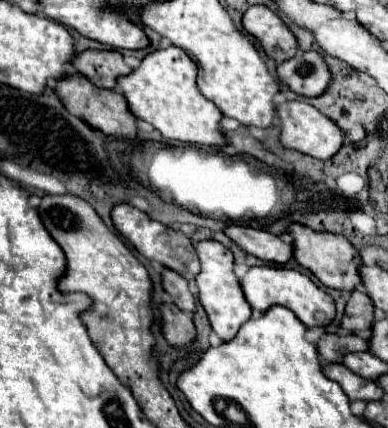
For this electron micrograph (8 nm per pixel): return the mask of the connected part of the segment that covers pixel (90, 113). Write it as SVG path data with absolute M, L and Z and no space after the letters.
M70 74L70 76L62 78L62 82L58 80L56 94L64 102L66 110L70 110L70 114L82 118L94 130L100 130L106 136L112 136L118 140L134 140L136 138L136 134L138 134L136 118L130 114L130 108L126 106L126 98L120 92L98 88L88 78L84 78L82 74Z

